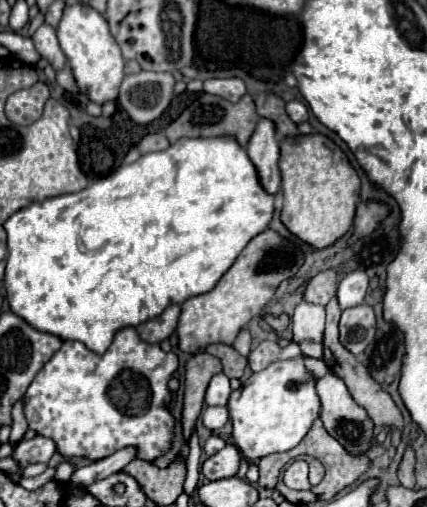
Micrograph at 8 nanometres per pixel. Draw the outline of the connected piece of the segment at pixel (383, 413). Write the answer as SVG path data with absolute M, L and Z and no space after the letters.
M336 297L330 299L328 305L326 305L326 329L324 329L324 361L326 361L326 365L330 367L332 373L336 373L336 375L346 383L346 387L348 387L352 399L354 399L360 407L366 409L366 413L368 413L370 419L374 421L374 425L378 425L378 427L388 425L388 427L402 429L402 413L400 413L400 409L394 405L392 397L390 397L388 393L384 393L384 391L380 389L380 385L368 375L366 367L364 367L352 353L348 353L348 351L338 343L338 319L340 319L340 313L342 313L342 309L338 307Z

